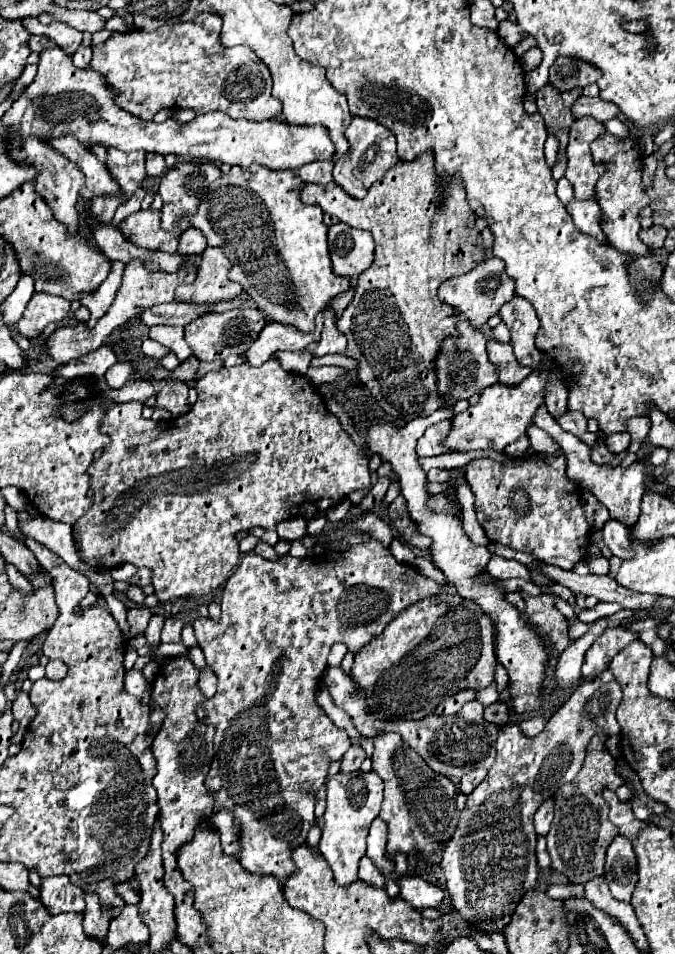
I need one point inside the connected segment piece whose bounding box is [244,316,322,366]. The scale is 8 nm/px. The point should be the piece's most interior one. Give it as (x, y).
(275, 337)

